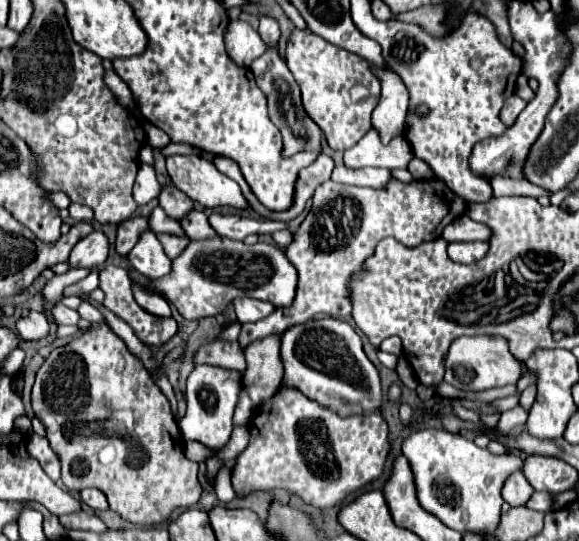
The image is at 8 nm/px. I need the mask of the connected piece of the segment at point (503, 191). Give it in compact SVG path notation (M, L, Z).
M494 177L490 181L492 185L492 197L508 197L508 195L528 195L528 197L540 197L540 195L550 195L548 191L540 189L538 185L530 185L526 179L506 179L506 177Z

